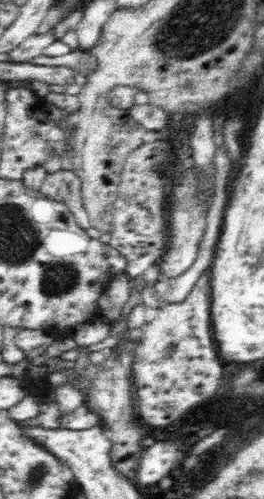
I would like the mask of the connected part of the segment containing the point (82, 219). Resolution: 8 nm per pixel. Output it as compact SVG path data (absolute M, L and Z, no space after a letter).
M61 169L55 173L46 174L40 191L48 198L66 204L66 207L72 210L74 220L80 228L90 228L88 214L82 206L80 184L82 184L82 181L73 169Z

